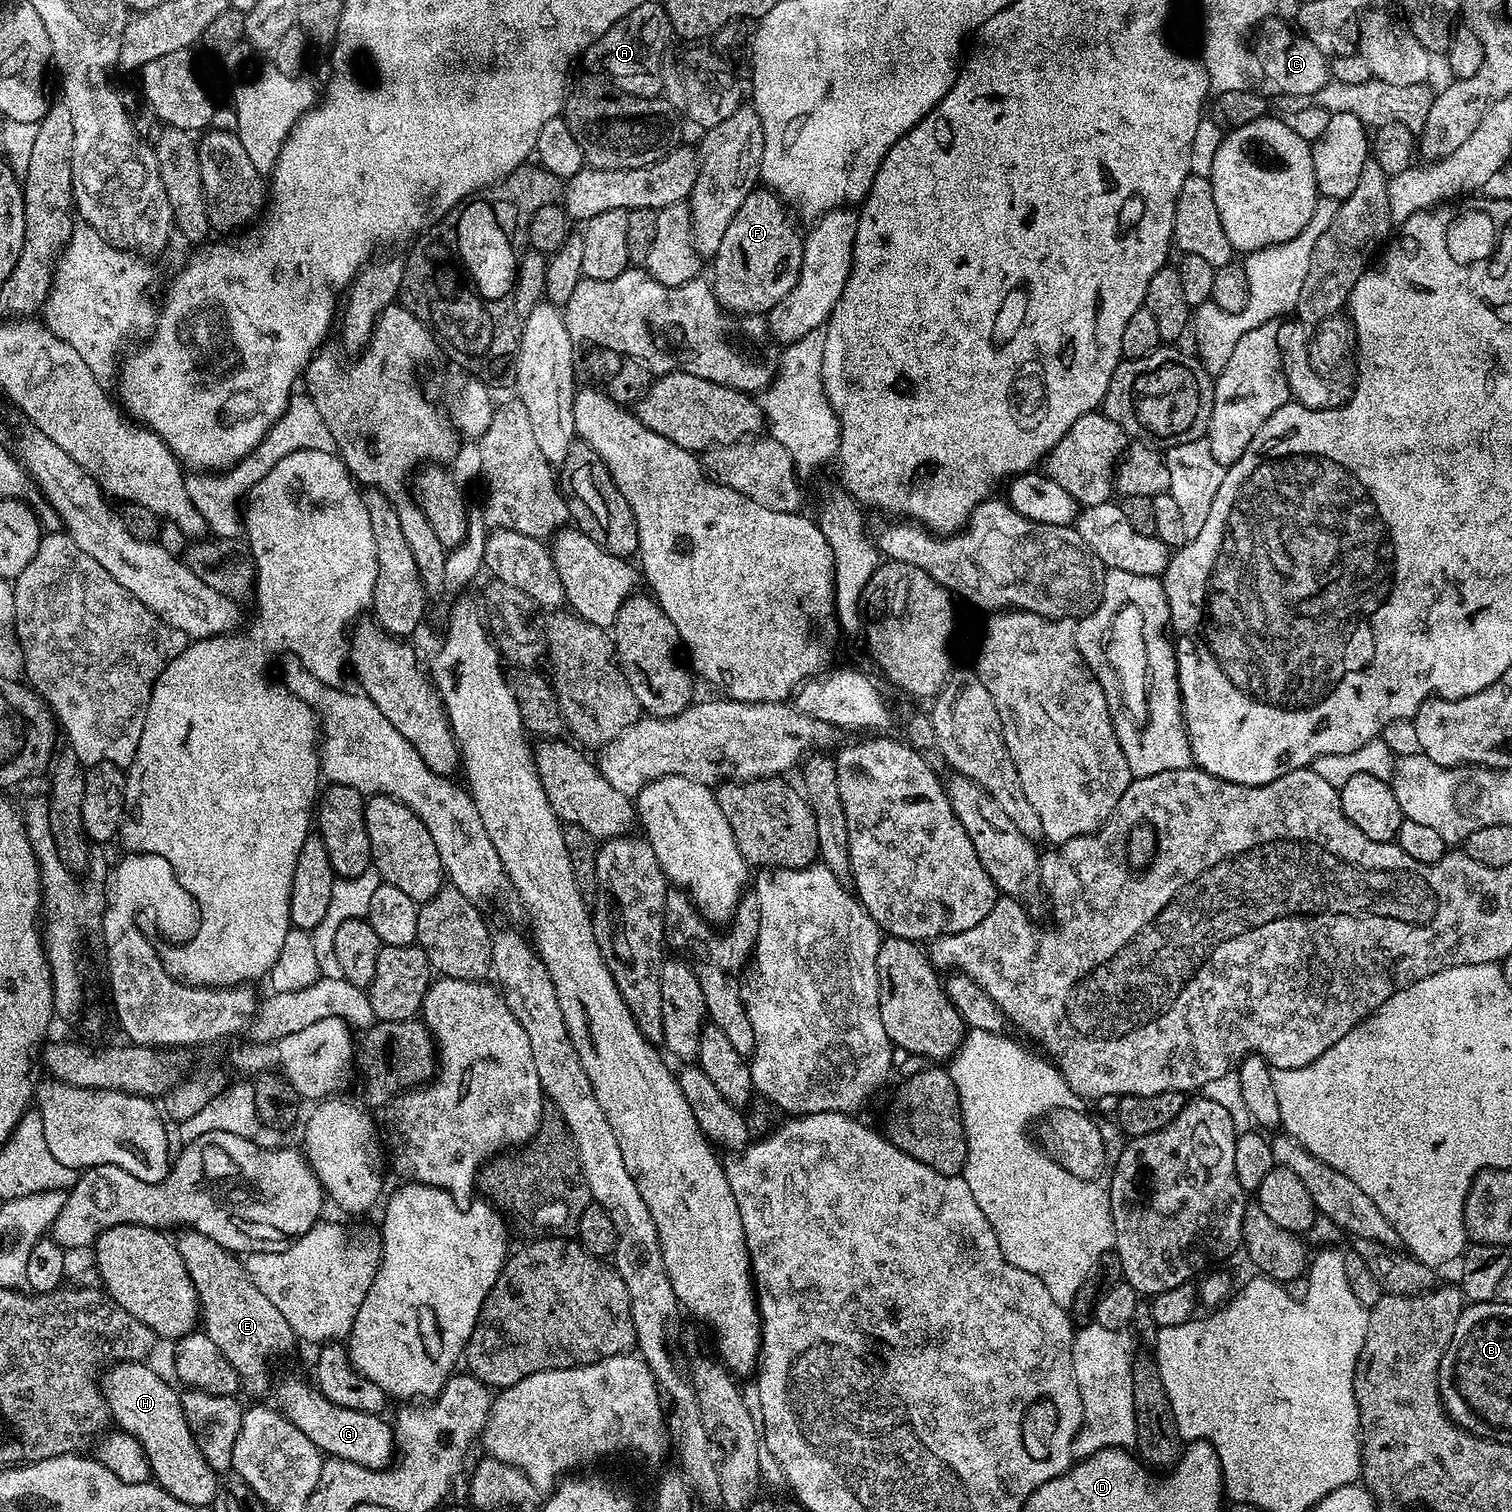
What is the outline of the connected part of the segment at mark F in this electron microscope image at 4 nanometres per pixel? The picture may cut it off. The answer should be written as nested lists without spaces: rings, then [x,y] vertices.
[[[760,186],[734,214],[710,264],[712,291],[727,311],[741,316],[766,314],[794,290],[802,270],[805,237],[796,233],[796,224],[788,217],[787,210],[777,193]]]

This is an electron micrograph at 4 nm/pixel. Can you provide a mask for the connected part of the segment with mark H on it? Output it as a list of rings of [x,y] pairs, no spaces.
[[[127,1360],[125,1364],[111,1365],[103,1373],[100,1388],[108,1403],[111,1423],[142,1445],[151,1479],[162,1490],[174,1494],[178,1502],[186,1502],[197,1510],[204,1510],[218,1495],[218,1474],[208,1465],[206,1458],[202,1458],[202,1450],[198,1450],[180,1405],[180,1392],[172,1389],[148,1366],[139,1360]]]

